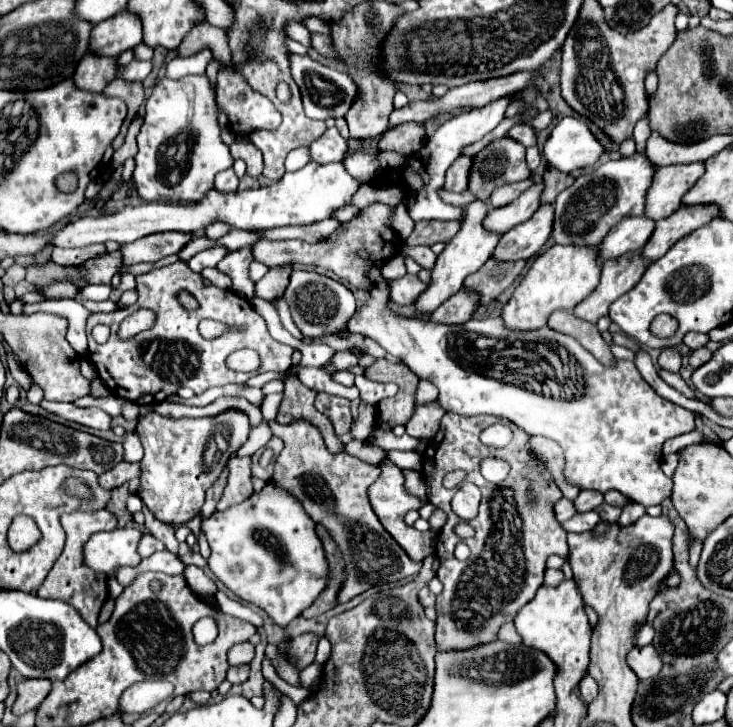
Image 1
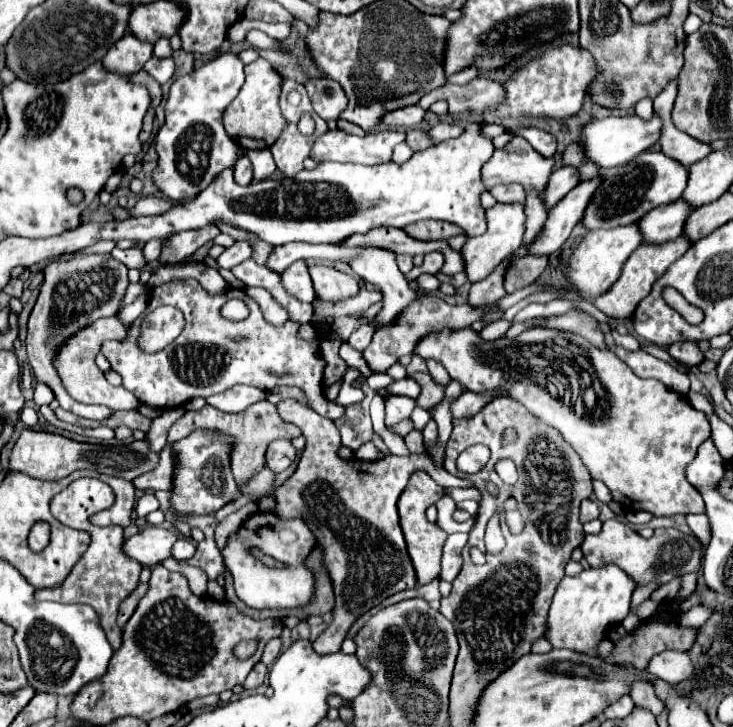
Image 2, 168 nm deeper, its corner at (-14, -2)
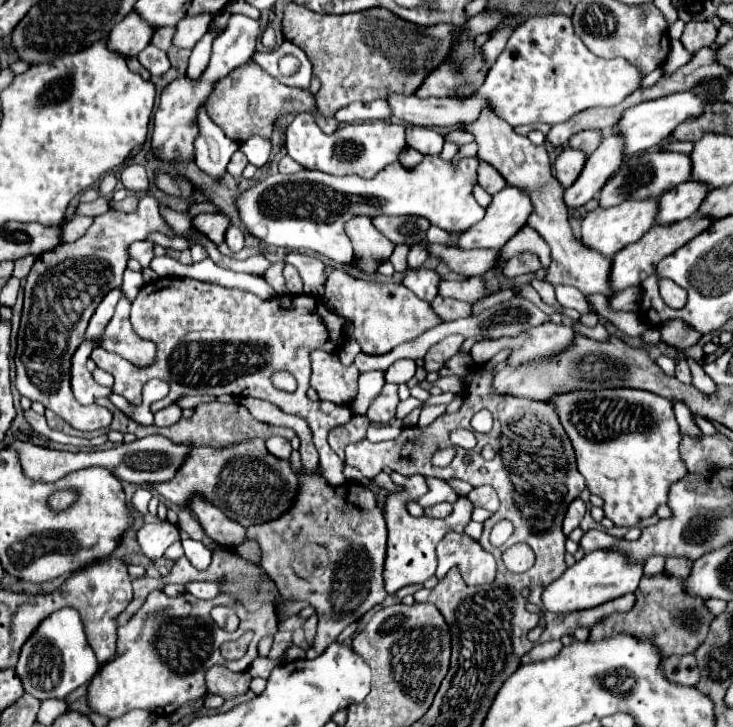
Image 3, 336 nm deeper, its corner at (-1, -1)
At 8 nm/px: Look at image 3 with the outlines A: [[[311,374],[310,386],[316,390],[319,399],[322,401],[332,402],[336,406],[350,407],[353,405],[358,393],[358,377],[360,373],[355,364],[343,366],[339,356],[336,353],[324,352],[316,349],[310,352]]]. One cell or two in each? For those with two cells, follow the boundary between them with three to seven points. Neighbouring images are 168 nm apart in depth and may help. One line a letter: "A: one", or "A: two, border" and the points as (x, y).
A: one

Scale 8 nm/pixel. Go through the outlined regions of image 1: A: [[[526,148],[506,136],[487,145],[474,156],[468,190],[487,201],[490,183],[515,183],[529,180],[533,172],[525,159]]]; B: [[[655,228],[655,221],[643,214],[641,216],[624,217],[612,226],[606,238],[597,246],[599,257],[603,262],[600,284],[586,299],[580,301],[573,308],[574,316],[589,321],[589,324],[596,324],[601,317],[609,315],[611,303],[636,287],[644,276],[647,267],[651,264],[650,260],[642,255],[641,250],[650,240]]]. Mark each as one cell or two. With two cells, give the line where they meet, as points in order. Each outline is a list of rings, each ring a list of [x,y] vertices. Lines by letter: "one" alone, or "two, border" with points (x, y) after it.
A: one
B: two, border (640, 251), (628, 251), (602, 261)

